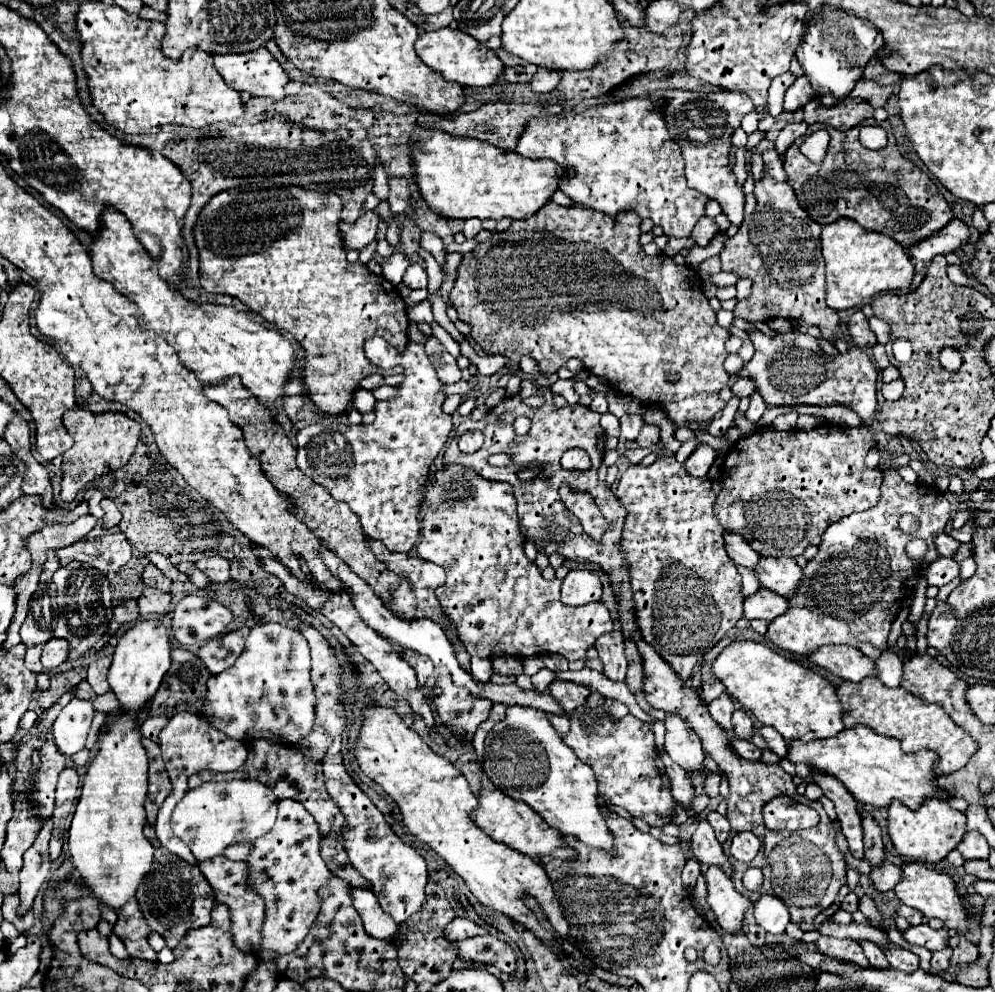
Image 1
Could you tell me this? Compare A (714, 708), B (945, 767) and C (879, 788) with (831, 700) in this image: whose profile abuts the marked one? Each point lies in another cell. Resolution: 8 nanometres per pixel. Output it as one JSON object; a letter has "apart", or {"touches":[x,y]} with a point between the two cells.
{"A":{"touches":[730,695]},"B":{"touches":[842,706]},"C":{"touches":[817,739]}}

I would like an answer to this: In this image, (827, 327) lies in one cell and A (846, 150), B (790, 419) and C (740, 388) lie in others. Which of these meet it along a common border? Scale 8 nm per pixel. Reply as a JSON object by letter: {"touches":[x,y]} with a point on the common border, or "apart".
{"A":{"touches":[801,204]},"B":"apart","C":"apart"}

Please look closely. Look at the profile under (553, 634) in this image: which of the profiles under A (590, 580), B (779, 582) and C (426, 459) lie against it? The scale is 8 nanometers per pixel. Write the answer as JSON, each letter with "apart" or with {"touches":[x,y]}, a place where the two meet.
{"A":{"touches":[570,605]},"B":"apart","C":{"touches":[420,509]}}

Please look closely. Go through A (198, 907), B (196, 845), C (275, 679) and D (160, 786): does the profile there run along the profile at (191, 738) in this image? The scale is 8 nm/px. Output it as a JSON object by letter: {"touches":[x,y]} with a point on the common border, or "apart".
{"A":{"touches":[160,843]},"B":{"touches":[172,813]},"C":{"touches":[220,730]},"D":{"touches":[170,782]}}

